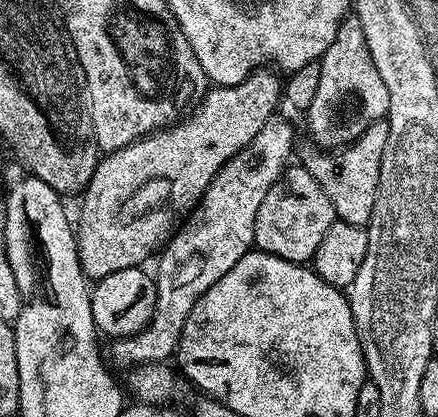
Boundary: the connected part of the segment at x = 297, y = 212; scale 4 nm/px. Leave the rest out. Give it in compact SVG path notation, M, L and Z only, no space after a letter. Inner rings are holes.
M288 166L277 182L269 186L269 194L265 194L257 210L254 247L294 264L303 264L314 257L321 238L325 238L325 230L333 226L335 219L333 202L329 202L329 194L317 186L317 178L302 166Z

